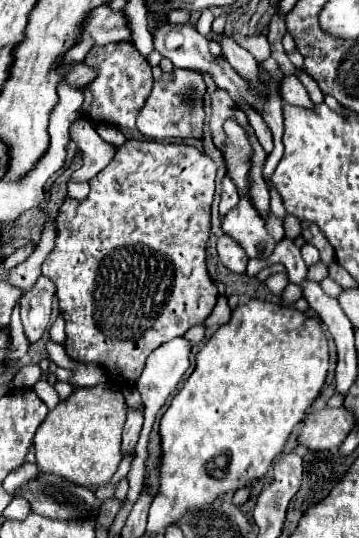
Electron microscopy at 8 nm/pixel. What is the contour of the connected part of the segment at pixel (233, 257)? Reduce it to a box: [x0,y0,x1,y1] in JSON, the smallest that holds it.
[216,235,248,273]

